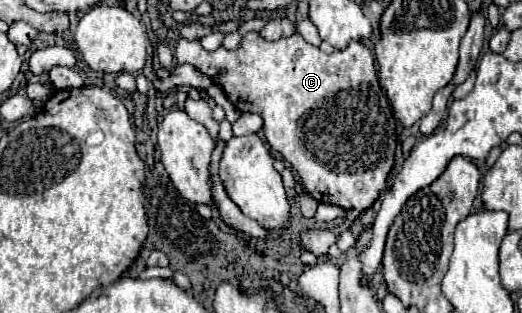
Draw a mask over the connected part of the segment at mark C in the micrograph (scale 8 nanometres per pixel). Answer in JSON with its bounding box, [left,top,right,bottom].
[174,32,396,210]

